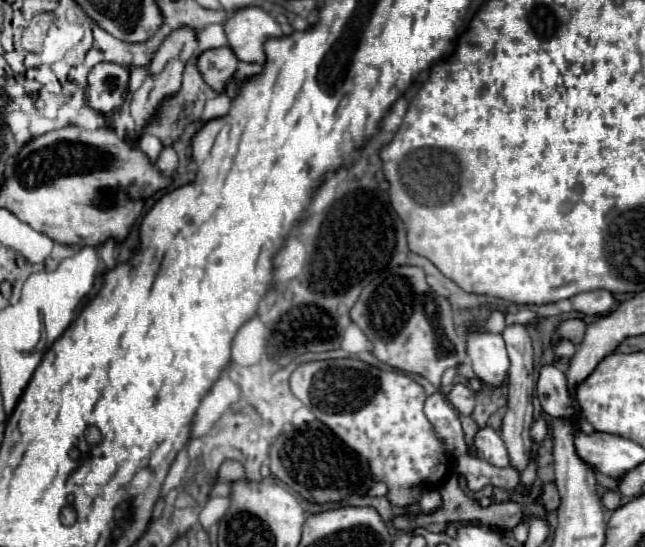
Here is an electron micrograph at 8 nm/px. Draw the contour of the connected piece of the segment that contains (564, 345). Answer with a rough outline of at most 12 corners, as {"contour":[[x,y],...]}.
{"contour":[[570,341],[554,345],[554,353],[562,359],[570,359],[576,347]]}

